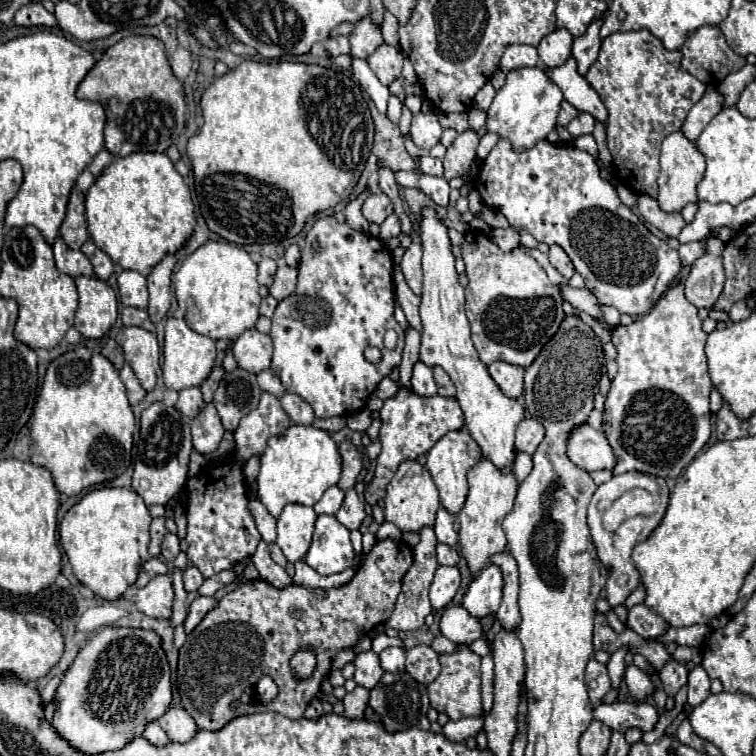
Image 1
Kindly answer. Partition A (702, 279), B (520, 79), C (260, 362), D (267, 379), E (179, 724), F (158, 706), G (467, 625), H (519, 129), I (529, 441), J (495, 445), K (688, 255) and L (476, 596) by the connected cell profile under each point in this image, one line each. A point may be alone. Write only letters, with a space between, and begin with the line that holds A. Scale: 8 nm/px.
A
B H
C
D
E
F
G
I
J
K
L

